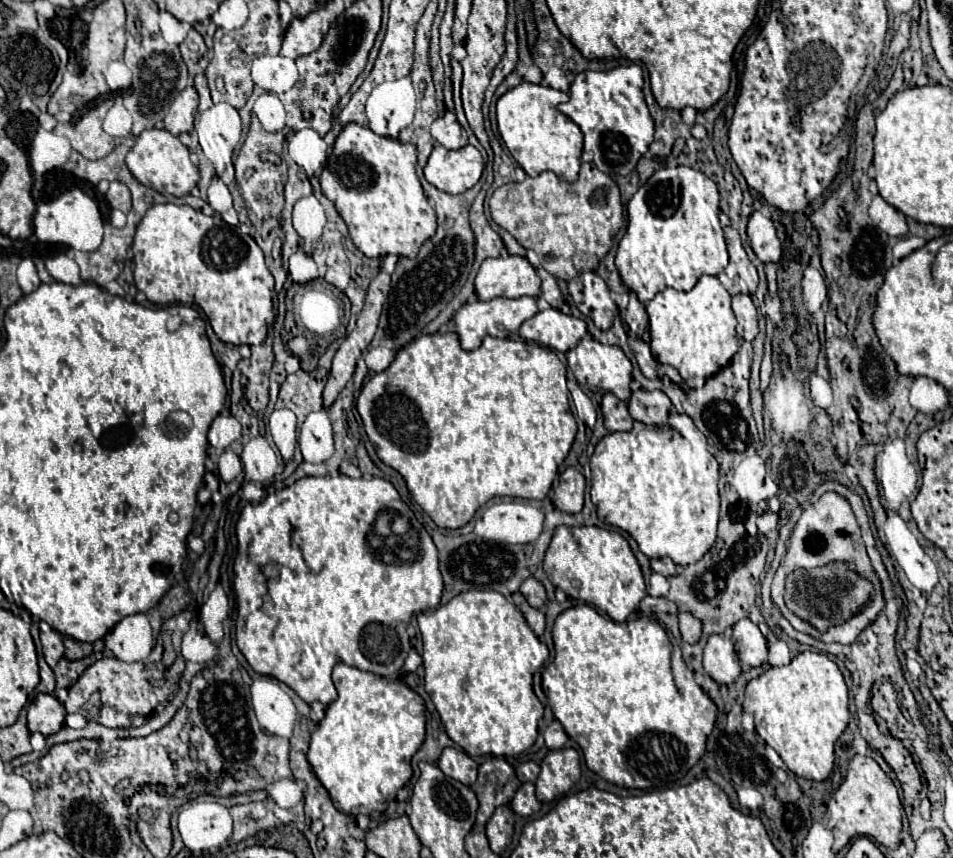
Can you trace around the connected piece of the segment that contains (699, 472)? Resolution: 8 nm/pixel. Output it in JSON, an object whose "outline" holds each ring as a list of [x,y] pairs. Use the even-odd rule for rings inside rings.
{"outline":[[[634,421],[632,431],[628,433],[608,433],[594,449],[594,455],[590,459],[590,469],[592,469],[592,503],[596,505],[598,517],[614,527],[620,527],[622,531],[626,531],[636,543],[638,549],[646,555],[646,557],[670,557],[676,565],[692,565],[698,559],[702,559],[702,555],[714,545],[716,541],[716,527],[718,527],[718,511],[720,511],[720,495],[718,495],[718,461],[714,459],[712,463],[712,453],[708,451],[708,441],[706,437],[696,429],[696,439],[688,441],[684,435],[680,435],[680,431],[672,429],[672,427],[650,427],[644,425],[640,421]]]}

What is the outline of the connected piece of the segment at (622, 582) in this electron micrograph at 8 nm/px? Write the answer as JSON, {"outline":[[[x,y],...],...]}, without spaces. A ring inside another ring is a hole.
{"outline":[[[568,525],[556,527],[552,541],[546,549],[544,571],[554,587],[562,589],[568,597],[594,605],[596,609],[606,613],[612,621],[624,621],[638,607],[638,603],[646,597],[644,577],[642,577],[642,571],[640,571],[640,565],[638,565],[634,553],[630,551],[628,541],[620,533],[606,531],[600,527],[568,527]]]}

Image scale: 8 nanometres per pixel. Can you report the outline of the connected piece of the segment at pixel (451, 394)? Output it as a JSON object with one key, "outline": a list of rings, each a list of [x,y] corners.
{"outline":[[[446,331],[446,333],[422,335],[406,349],[402,349],[386,371],[376,373],[368,381],[368,385],[362,387],[362,393],[358,395],[358,401],[356,401],[356,409],[364,421],[364,431],[368,433],[372,445],[376,447],[376,455],[380,457],[380,451],[382,451],[382,463],[396,469],[404,477],[414,501],[432,517],[432,521],[438,527],[458,529],[458,527],[464,527],[474,517],[476,509],[482,507],[492,497],[520,497],[520,499],[538,499],[538,501],[546,499],[552,487],[552,481],[558,475],[558,467],[568,457],[568,451],[576,435],[576,421],[570,411],[568,393],[570,391],[566,387],[566,367],[552,349],[536,343],[486,337],[484,345],[480,345],[476,351],[464,351],[458,343],[458,337],[452,331]]]}

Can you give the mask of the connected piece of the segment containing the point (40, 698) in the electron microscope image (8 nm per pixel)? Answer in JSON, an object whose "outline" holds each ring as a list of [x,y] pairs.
{"outline":[[[38,693],[28,707],[28,729],[42,733],[44,737],[62,729],[66,717],[64,705],[48,693]]]}

